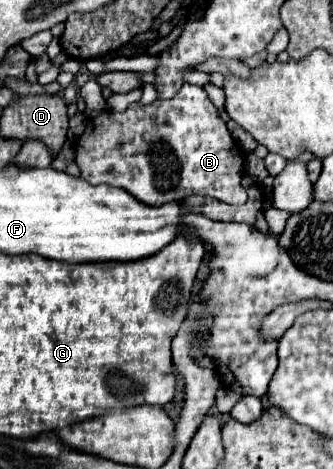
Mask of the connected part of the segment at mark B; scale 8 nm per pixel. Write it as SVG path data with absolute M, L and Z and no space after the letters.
M183 83L175 99L153 101L147 107L133 103L125 113L105 111L99 117L91 119L85 127L85 133L77 141L75 163L81 169L81 179L91 185L113 185L121 187L139 201L159 207L171 201L183 201L191 195L213 197L229 205L243 205L247 201L247 191L241 187L243 175L243 153L231 137L225 121L219 117L217 107L211 103L203 87Z

